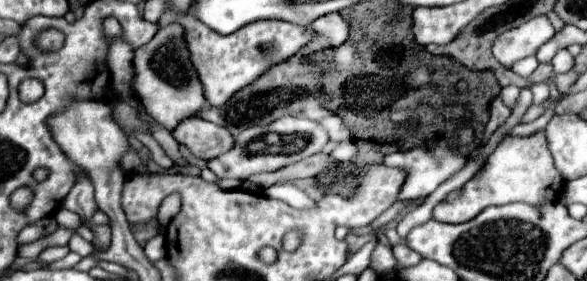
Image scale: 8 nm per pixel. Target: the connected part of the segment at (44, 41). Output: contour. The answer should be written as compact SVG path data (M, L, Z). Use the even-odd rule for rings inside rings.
M46 29L44 33L40 33L38 37L36 37L36 45L42 49L42 51L58 51L60 47L62 47L62 43L64 43L64 37L62 37L62 33L60 31L56 31L56 29Z

